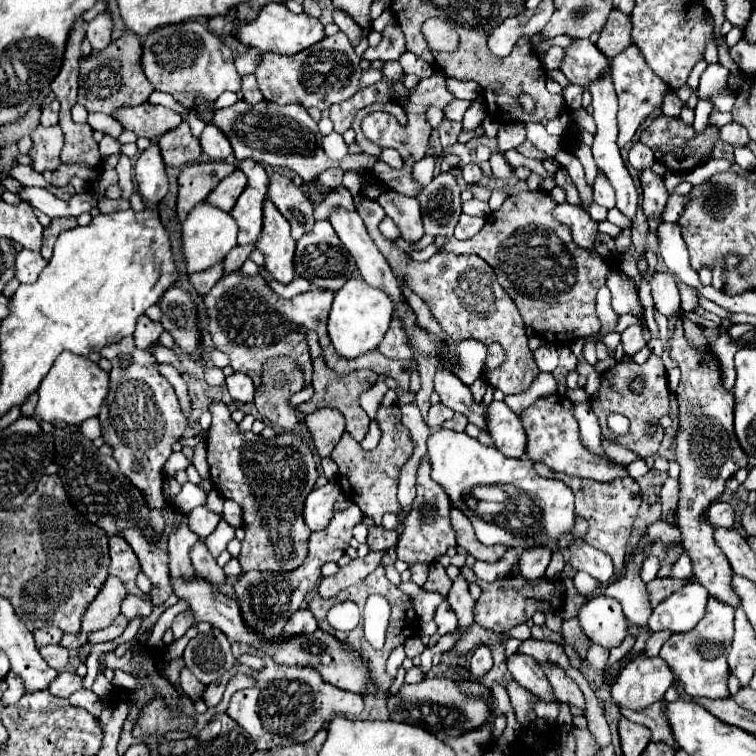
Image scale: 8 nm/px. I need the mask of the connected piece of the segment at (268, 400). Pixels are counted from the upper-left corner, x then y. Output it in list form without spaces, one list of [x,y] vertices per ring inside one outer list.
[[[276,357],[264,361],[262,383],[256,389],[256,409],[258,413],[276,427],[292,429],[298,423],[296,409],[288,403],[288,399],[304,387],[304,377],[300,367],[296,367],[296,359]]]

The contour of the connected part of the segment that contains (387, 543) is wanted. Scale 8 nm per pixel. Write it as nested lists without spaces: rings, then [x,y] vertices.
[[[374,525],[374,527],[368,529],[366,545],[368,545],[370,551],[384,551],[384,549],[396,545],[396,541],[398,541],[398,533],[396,531],[388,531],[382,525],[378,525],[378,527]]]

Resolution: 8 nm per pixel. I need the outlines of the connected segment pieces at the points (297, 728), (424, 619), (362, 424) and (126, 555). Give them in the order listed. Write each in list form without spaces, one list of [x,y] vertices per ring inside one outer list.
[[[234,643],[232,651],[234,651],[234,657],[240,657],[242,653],[258,653],[258,657],[262,657],[266,661],[266,669],[254,671],[246,665],[236,663],[226,675],[222,675],[218,681],[214,681],[206,687],[202,701],[208,707],[218,705],[228,681],[236,673],[252,675],[256,679],[256,685],[250,687],[250,689],[234,693],[230,707],[228,707],[228,715],[242,729],[246,729],[250,733],[256,749],[272,749],[272,747],[278,747],[278,745],[282,747],[282,745],[296,745],[296,743],[310,741],[322,729],[328,715],[332,715],[332,713],[358,715],[364,709],[362,695],[356,695],[356,693],[350,693],[350,691],[344,691],[344,689],[336,689],[330,683],[324,683],[324,679],[312,667],[280,665],[270,655],[266,655],[264,651],[256,651],[254,647],[248,647],[246,643]]]
[[[402,581],[398,585],[404,593],[412,595],[414,600],[414,607],[416,613],[418,613],[418,621],[422,623],[428,623],[434,619],[435,610],[438,605],[444,600],[444,597],[438,593],[425,592],[418,585],[414,585],[412,581]]]
[[[310,331],[310,333],[306,335],[306,339],[308,339],[308,345],[310,345],[310,355],[312,355],[312,365],[314,365],[312,385],[314,385],[316,393],[314,393],[314,397],[312,397],[308,403],[302,403],[302,405],[298,407],[298,411],[314,413],[314,411],[318,411],[318,409],[322,409],[322,407],[334,407],[334,409],[338,409],[338,411],[346,417],[348,433],[350,433],[356,441],[362,441],[364,435],[368,433],[370,419],[368,419],[366,411],[360,407],[358,397],[360,397],[360,393],[368,391],[368,389],[376,383],[378,375],[376,375],[374,371],[364,371],[364,369],[362,369],[362,371],[350,371],[348,375],[338,375],[338,373],[334,373],[334,371],[326,365],[326,361],[324,361],[324,355],[322,355],[322,349],[320,349],[320,343],[318,343],[318,335],[314,335],[314,333]]]
[[[116,535],[108,539],[108,549],[110,549],[110,575],[118,577],[132,595],[144,597],[144,593],[136,587],[136,575],[140,573],[140,563],[132,547],[128,547],[124,537]]]

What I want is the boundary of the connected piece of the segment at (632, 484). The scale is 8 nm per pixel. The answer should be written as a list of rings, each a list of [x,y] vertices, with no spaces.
[[[534,463],[534,469],[540,477],[560,479],[570,489],[576,491],[576,515],[584,517],[588,521],[588,533],[584,535],[584,541],[588,545],[608,553],[614,561],[616,575],[620,575],[622,565],[624,565],[624,555],[626,555],[626,549],[628,549],[628,539],[630,539],[630,533],[634,529],[634,521],[636,521],[636,515],[638,515],[638,509],[640,509],[640,503],[642,503],[638,483],[630,477],[616,479],[612,483],[598,483],[598,481],[592,481],[592,479],[578,479],[578,477],[570,477],[570,475],[564,475],[564,473],[556,473],[544,463]]]

